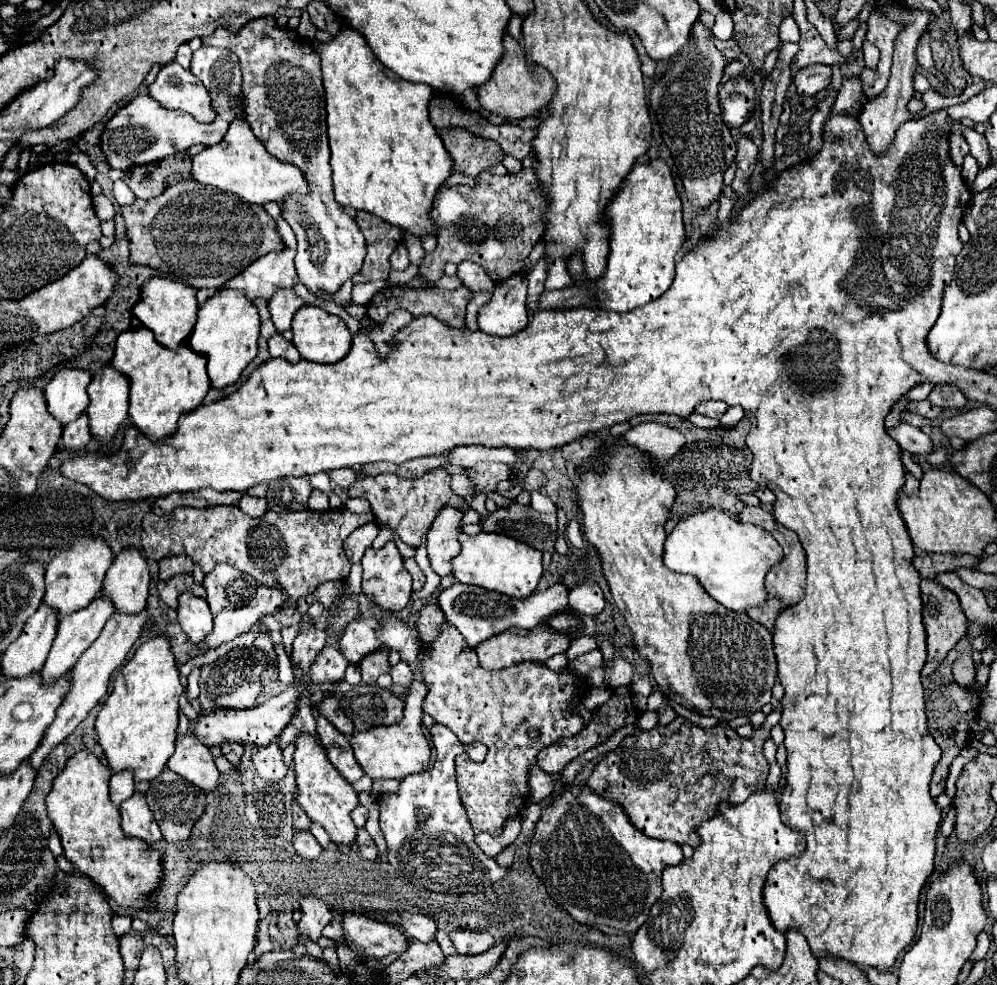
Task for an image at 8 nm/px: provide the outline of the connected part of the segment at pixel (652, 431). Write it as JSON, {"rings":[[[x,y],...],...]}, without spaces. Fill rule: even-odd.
{"rings":[[[644,422],[644,424],[632,426],[624,434],[624,440],[640,448],[642,452],[652,454],[658,462],[668,462],[684,448],[682,432],[656,422]]]}

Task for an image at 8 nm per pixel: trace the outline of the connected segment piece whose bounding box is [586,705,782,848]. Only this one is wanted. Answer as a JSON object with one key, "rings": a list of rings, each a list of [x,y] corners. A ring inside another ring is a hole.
{"rings":[[[781,705],[768,714],[764,726],[756,730],[750,738],[742,738],[726,722],[718,722],[712,728],[702,728],[688,718],[676,718],[668,726],[656,726],[650,732],[626,736],[616,750],[606,754],[594,768],[586,786],[596,794],[602,794],[610,802],[622,806],[630,822],[646,836],[658,840],[672,840],[676,844],[698,846],[698,826],[718,814],[720,800],[730,800],[732,804],[744,802],[750,794],[764,788],[768,778],[768,762],[762,754],[764,742],[770,738],[770,726],[780,722]]]}

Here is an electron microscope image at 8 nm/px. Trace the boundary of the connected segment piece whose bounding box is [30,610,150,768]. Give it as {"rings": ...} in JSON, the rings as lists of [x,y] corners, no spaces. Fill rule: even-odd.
{"rings":[[[142,610],[138,616],[118,616],[118,612],[114,612],[108,618],[102,634],[92,642],[92,646],[80,656],[80,660],[72,668],[72,678],[74,678],[72,688],[66,694],[66,698],[60,704],[60,708],[56,710],[56,720],[48,726],[48,730],[44,734],[44,740],[40,742],[40,746],[30,756],[30,764],[34,768],[40,768],[42,762],[46,760],[46,756],[54,750],[54,746],[60,744],[66,736],[70,736],[70,732],[74,732],[74,728],[88,716],[88,712],[106,696],[110,674],[124,662],[126,654],[130,652],[130,648],[138,640],[138,636],[140,636],[144,624],[148,622],[148,618],[150,616],[148,616],[146,610]]]}

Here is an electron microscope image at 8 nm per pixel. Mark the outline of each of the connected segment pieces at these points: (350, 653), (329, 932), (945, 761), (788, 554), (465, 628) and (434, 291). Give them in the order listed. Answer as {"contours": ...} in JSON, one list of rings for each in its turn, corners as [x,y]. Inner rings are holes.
{"contours":[[[[356,618],[348,624],[346,632],[340,638],[340,648],[348,662],[358,664],[364,656],[382,648],[382,642],[376,636],[378,624],[378,618]]],[[[341,910],[339,911],[339,913],[335,914],[331,922],[328,924],[328,926],[324,928],[322,936],[334,939],[337,942],[345,944],[346,942],[341,926],[342,918],[343,918],[343,911]]],[[[950,684],[946,686],[944,690],[934,690],[928,698],[926,698],[926,714],[928,714],[928,730],[930,734],[934,736],[936,744],[942,748],[942,758],[934,770],[934,776],[932,776],[932,782],[930,782],[930,794],[932,798],[940,796],[944,792],[944,782],[948,778],[948,768],[950,768],[950,762],[960,754],[960,748],[956,746],[954,742],[954,726],[960,722],[960,720],[972,720],[976,718],[976,710],[980,706],[980,698],[970,690],[970,688],[960,688],[958,684]]],[[[744,506],[742,512],[738,514],[738,518],[740,518],[740,522],[750,522],[750,524],[756,524],[756,526],[764,528],[766,532],[770,532],[778,540],[778,544],[784,550],[784,560],[780,564],[776,564],[768,572],[768,576],[766,576],[766,592],[770,596],[776,596],[782,602],[782,608],[790,608],[790,606],[798,604],[798,600],[802,600],[802,592],[804,592],[804,584],[806,584],[806,556],[804,556],[804,548],[802,548],[798,536],[792,530],[782,528],[772,518],[772,514],[766,512],[766,510],[762,510],[760,506]]],[[[556,582],[550,588],[546,588],[544,592],[534,592],[528,598],[510,598],[510,596],[490,592],[490,590],[484,590],[478,586],[456,584],[438,596],[438,604],[440,604],[442,612],[446,614],[448,622],[464,636],[464,640],[472,648],[476,648],[480,642],[484,642],[500,632],[506,632],[512,626],[532,630],[540,622],[546,622],[550,616],[564,612],[568,608],[568,590],[566,590],[566,586]]],[[[386,286],[386,290],[382,292],[382,296],[378,298],[372,298],[370,306],[368,306],[368,314],[370,318],[376,322],[376,324],[382,324],[386,320],[386,316],[394,310],[394,308],[402,308],[402,310],[408,310],[412,316],[434,316],[438,318],[440,322],[452,326],[452,328],[464,328],[466,322],[466,304],[468,300],[472,298],[472,292],[468,288],[458,288],[458,290],[440,290],[440,288],[402,288],[402,286],[396,286],[396,290],[392,286]],[[392,290],[392,294],[388,294]]]]}

